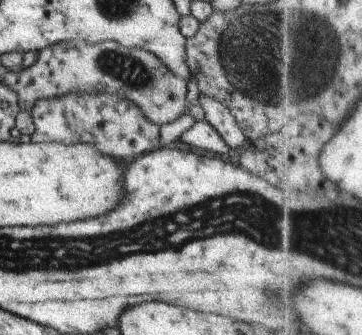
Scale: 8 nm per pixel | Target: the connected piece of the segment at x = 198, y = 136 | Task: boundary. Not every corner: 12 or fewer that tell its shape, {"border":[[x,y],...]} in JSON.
{"border":[[204,120],[177,139],[184,146],[231,155],[227,143]]}

